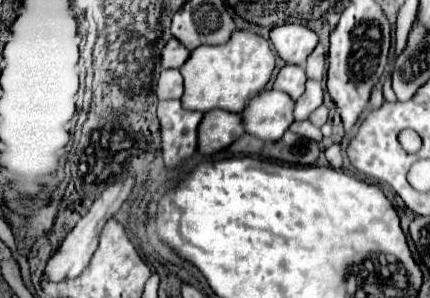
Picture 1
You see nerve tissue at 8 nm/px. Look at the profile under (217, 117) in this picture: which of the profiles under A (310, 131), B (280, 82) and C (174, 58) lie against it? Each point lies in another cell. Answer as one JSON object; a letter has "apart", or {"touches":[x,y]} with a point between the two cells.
{"A":"apart","B":"apart","C":"apart"}

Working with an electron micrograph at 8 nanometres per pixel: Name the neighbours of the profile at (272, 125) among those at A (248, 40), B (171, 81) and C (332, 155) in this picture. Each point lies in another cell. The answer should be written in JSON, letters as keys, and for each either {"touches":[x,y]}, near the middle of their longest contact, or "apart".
{"A":{"touches":[250,99]},"B":"apart","C":"apart"}

